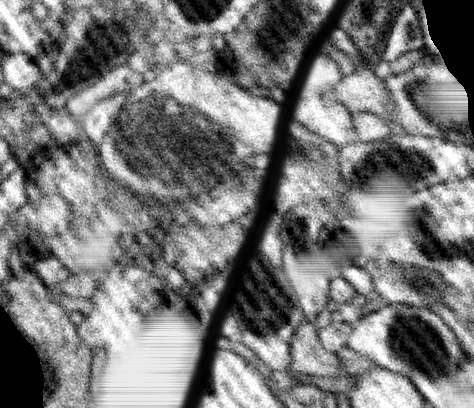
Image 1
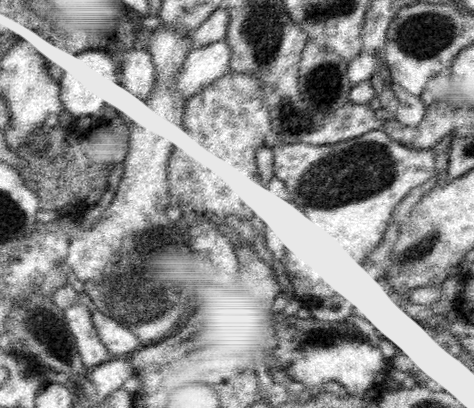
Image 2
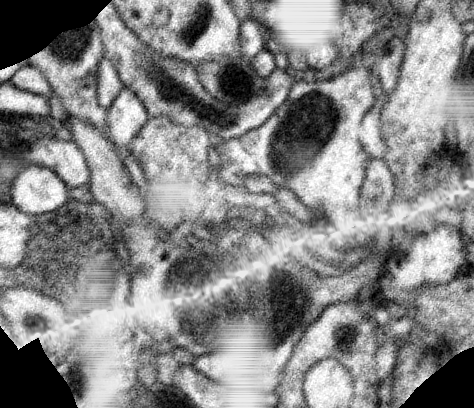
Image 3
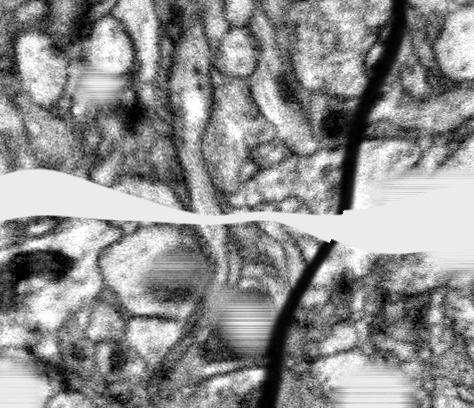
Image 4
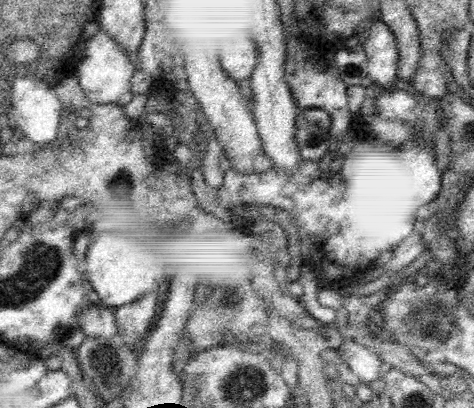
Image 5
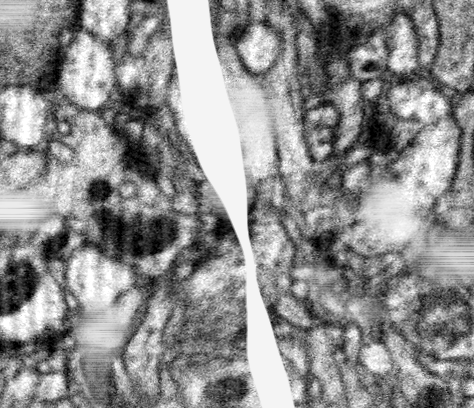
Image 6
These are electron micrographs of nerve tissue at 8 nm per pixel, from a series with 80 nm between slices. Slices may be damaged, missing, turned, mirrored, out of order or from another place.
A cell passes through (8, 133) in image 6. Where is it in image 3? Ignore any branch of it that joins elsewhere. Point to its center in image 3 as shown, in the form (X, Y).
(2, 230)

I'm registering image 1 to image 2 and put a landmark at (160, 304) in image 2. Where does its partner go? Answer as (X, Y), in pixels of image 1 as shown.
(144, 160)

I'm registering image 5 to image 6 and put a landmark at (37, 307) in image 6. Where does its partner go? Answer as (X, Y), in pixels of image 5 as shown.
(53, 303)

